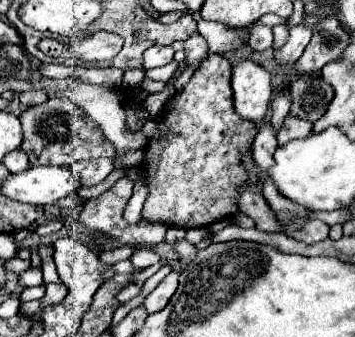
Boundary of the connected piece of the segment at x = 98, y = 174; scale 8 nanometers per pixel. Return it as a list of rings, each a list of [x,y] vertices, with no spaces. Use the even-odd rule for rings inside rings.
[[[91,159],[91,161],[79,161],[71,167],[75,173],[79,173],[79,177],[83,177],[83,185],[99,185],[113,169],[113,159]]]

